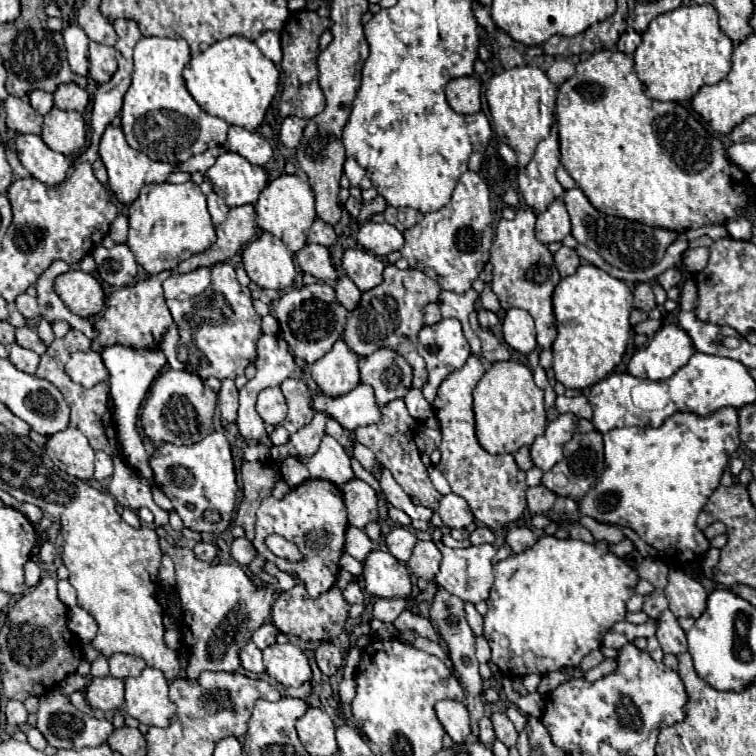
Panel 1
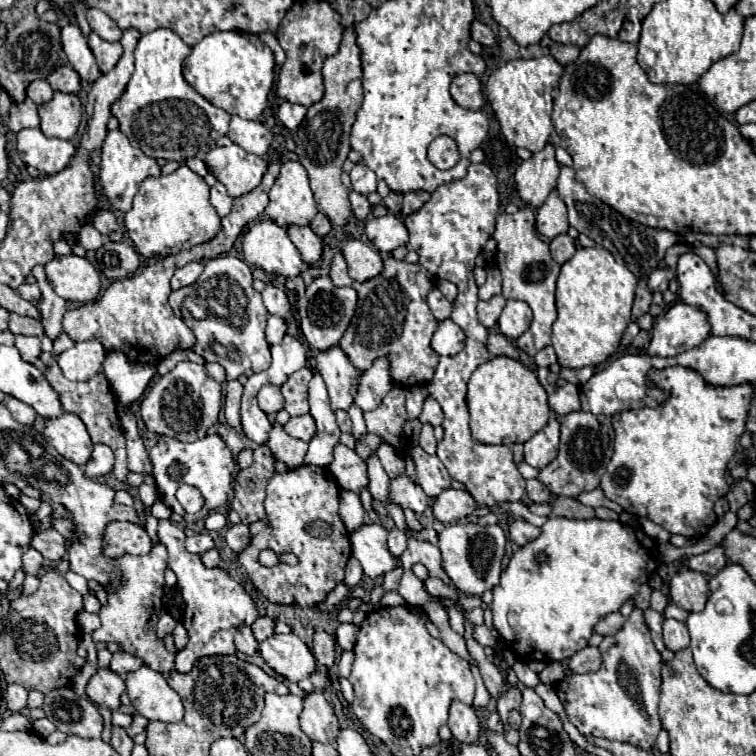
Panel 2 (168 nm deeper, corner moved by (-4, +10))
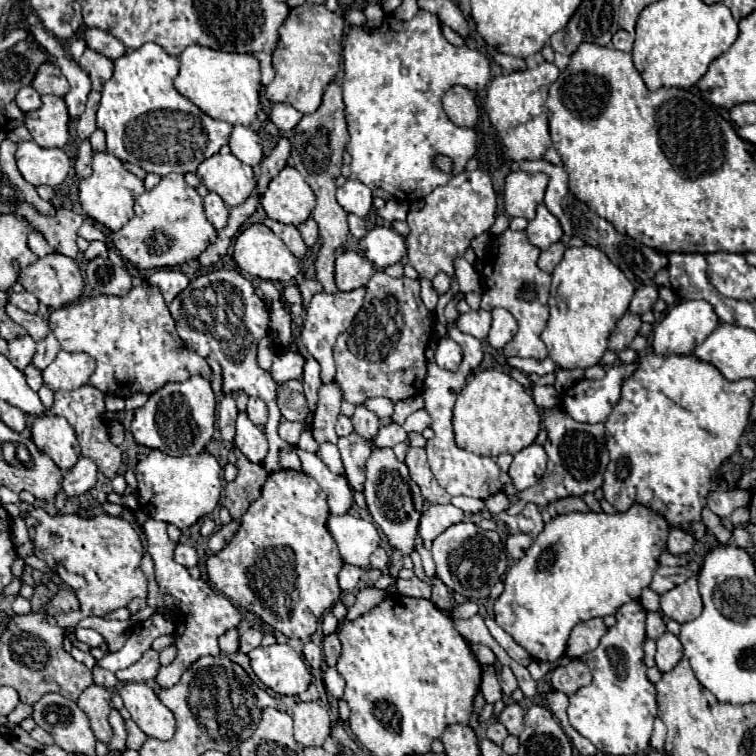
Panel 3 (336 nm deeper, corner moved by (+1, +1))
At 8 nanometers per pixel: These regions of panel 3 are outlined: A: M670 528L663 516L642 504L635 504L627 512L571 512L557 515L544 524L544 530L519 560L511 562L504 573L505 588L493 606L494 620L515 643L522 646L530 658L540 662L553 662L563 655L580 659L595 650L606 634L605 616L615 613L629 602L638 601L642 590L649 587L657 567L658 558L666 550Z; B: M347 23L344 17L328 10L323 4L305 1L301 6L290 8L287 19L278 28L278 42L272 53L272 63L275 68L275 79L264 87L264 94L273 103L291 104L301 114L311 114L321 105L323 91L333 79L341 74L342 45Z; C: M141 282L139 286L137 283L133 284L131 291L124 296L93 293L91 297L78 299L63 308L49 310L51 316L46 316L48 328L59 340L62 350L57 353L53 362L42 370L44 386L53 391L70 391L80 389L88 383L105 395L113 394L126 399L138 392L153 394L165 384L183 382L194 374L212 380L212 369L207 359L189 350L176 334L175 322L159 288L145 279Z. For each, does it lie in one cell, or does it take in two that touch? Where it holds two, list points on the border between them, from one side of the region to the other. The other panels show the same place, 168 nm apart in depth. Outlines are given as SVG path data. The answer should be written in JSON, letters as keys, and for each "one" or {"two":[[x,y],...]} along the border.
{"A":{"two":[[603,617],[595,616],[581,621],[570,632],[565,650],[566,654]]},"B":"one","C":{"two":[[62,349],[82,351],[88,353],[95,360],[94,370],[88,382]]}}

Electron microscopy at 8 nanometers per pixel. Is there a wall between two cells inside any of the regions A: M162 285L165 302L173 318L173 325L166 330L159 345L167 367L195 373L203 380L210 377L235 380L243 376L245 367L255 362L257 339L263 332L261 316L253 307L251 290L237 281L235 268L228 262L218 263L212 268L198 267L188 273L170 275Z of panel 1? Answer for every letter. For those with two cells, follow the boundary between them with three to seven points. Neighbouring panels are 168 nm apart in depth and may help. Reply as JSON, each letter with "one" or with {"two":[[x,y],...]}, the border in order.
{"A":{"two":[[210,268],[211,283],[206,290],[185,300],[178,300],[176,298],[165,300]]}}

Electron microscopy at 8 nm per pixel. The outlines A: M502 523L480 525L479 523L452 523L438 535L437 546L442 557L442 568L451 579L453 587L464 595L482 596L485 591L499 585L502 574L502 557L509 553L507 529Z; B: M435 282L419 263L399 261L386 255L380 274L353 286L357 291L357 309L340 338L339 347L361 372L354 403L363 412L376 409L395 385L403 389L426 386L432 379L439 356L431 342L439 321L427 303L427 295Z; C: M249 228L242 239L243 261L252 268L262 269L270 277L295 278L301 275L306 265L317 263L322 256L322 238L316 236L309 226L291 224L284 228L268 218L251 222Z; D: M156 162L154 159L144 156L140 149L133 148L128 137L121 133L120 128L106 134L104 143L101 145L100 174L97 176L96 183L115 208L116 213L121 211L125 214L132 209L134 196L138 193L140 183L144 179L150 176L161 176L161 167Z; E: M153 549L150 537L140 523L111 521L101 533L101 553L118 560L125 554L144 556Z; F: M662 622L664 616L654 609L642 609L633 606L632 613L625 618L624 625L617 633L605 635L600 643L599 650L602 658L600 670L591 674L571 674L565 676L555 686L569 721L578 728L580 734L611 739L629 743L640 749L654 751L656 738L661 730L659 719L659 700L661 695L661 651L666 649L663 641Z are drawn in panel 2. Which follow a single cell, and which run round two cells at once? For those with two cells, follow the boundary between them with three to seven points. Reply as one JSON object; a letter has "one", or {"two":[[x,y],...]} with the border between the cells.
{"A":"one","B":{"two":[[361,372],[369,368],[378,357],[382,356],[388,363],[389,376],[396,384]]},"C":{"two":[[285,228],[289,239],[306,264]]},"D":"one","E":"one","F":{"two":[[644,611],[643,617],[651,640],[654,647],[660,652]]}}

